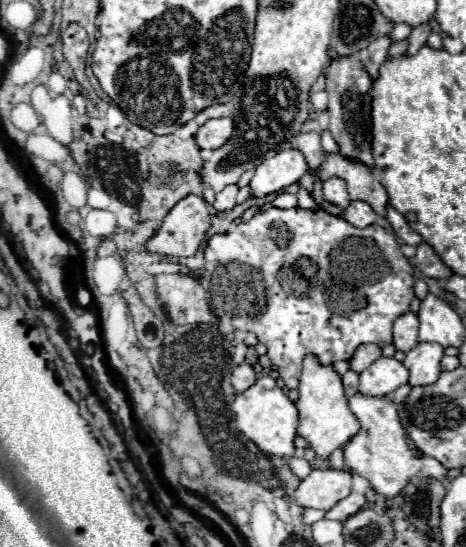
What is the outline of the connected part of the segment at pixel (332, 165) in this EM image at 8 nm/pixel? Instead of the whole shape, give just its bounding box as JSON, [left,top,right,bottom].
[300,153,388,217]

